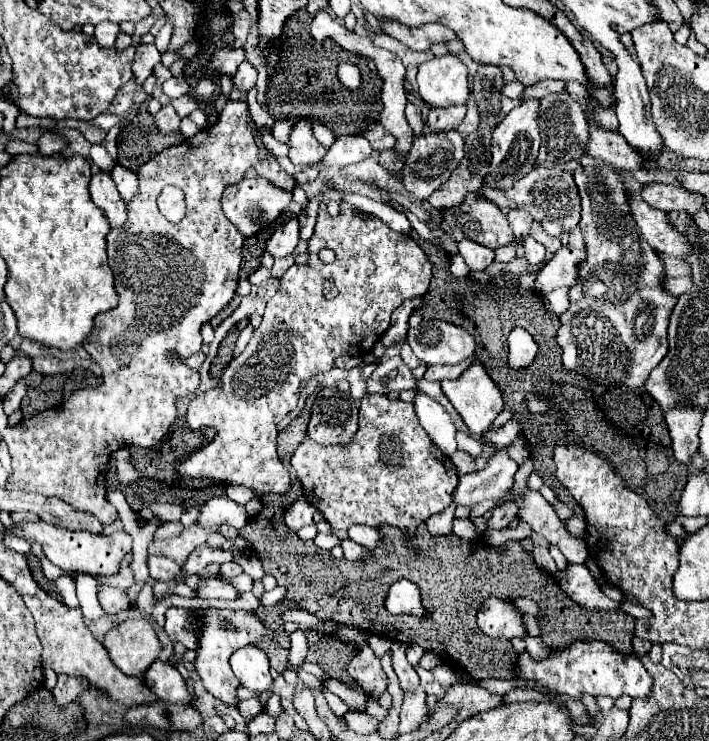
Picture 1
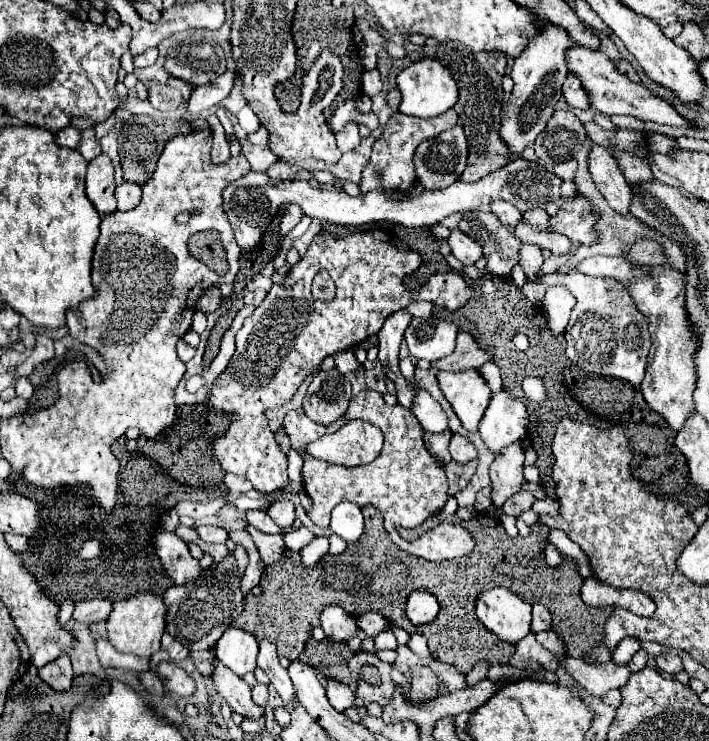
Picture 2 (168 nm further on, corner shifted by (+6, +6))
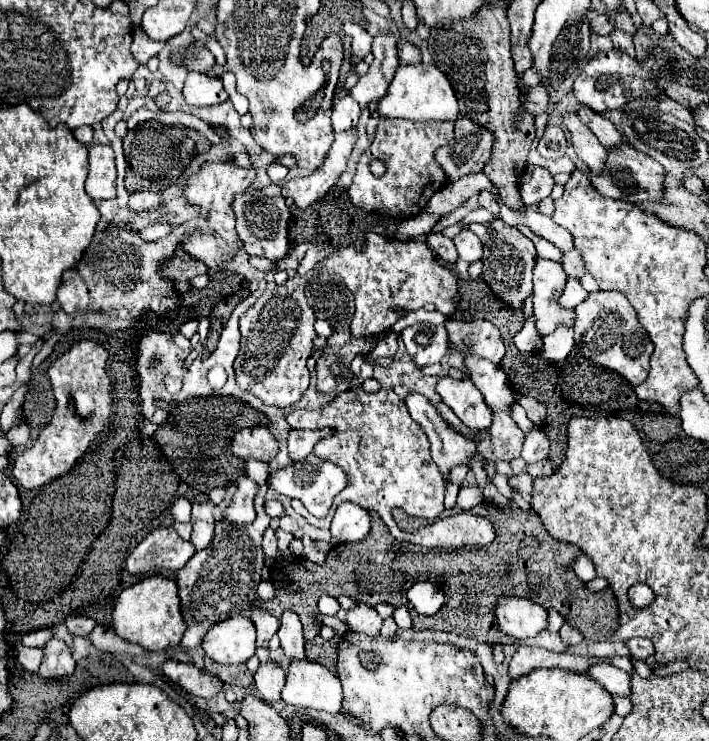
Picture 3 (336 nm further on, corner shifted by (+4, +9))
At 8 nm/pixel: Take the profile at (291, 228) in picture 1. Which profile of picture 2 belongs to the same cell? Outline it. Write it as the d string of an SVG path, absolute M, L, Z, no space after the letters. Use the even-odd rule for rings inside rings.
M290 205L290 207L286 209L286 213L284 213L284 217L282 217L282 223L280 223L278 235L284 237L286 233L290 233L290 231L298 225L300 217L302 217L302 209L300 209L298 205Z

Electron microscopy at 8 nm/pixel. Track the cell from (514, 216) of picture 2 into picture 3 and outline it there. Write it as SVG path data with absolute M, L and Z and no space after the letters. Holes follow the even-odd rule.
M482 190L482 192L480 192L480 196L478 196L478 204L480 204L482 208L490 210L494 216L498 216L498 214L500 214L500 206L498 206L498 202L496 202L494 194L492 194L492 192L488 192L488 190Z

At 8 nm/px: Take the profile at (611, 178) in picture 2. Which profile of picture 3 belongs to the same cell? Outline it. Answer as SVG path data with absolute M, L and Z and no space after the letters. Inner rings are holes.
M572 112L562 114L562 126L568 130L578 158L584 160L584 164L592 172L600 172L606 162L606 148L598 142L598 138L590 132L590 128L578 118L578 114Z

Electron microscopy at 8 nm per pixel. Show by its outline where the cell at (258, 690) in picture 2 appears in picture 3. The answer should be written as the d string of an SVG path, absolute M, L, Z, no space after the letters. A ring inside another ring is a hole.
M268 660L266 664L260 664L254 672L254 684L260 692L260 698L268 704L280 700L280 692L284 686L284 670L276 660Z

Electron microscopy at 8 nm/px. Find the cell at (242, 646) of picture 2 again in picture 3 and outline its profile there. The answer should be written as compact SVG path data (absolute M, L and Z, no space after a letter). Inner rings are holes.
M238 614L210 626L200 646L218 664L244 664L256 650L256 628L250 618Z

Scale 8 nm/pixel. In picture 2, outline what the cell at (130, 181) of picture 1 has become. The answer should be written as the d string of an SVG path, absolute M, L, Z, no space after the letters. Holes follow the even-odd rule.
M122 181L116 185L116 199L118 199L120 211L128 211L128 209L136 207L140 203L140 197L142 197L140 185L136 185L132 181Z

